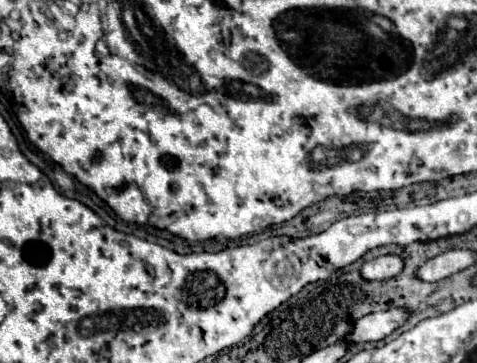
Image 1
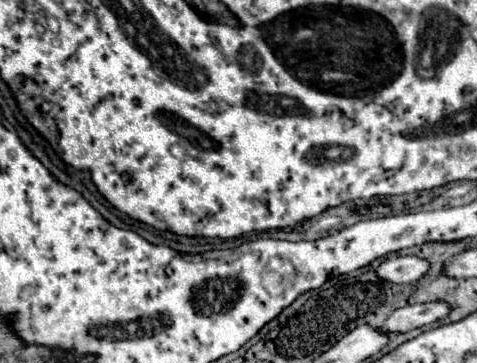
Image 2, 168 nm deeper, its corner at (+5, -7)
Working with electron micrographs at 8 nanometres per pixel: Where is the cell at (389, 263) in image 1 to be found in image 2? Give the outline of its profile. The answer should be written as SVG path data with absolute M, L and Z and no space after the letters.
M397 256L391 260L385 260L379 268L377 274L393 284L411 284L417 282L421 276L429 272L429 262L419 256Z

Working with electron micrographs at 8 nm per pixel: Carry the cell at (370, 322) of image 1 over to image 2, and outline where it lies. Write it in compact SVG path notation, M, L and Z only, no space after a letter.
M427 302L427 304L413 304L395 310L379 328L383 332L399 334L409 332L413 328L421 328L427 324L433 324L441 318L445 318L451 312L451 306L447 302Z

